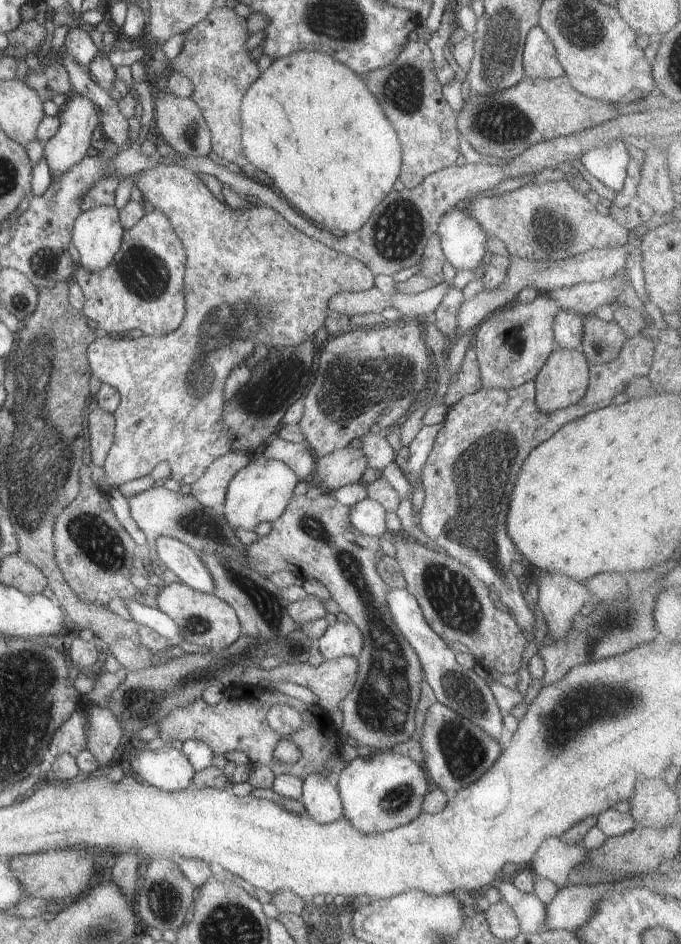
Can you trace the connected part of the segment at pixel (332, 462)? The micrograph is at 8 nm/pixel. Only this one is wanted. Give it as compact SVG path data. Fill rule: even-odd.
M350 447L331 452L315 461L312 484L331 494L343 486L360 482L368 467L366 455L360 449Z

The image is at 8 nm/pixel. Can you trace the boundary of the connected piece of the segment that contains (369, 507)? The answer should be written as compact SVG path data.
M362 499L349 507L349 519L365 535L381 538L387 530L387 510L375 500Z

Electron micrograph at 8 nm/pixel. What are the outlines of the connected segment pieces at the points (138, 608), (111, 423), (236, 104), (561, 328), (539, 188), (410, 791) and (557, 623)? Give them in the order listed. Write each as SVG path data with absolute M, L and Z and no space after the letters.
M133 596L123 597L123 601L131 614L132 620L136 621L138 625L142 624L152 628L154 632L158 632L158 634L167 638L171 646L179 646L184 641L179 626L160 609L143 605Z
M97 408L87 416L91 436L92 464L102 468L110 447L115 441L115 416Z
M215 6L186 36L181 52L172 60L173 72L186 75L193 84L192 98L203 112L211 130L212 146L225 164L238 164L244 174L272 187L271 178L256 168L243 153L241 143L241 104L244 93L258 80L262 69L257 65L257 53L247 46L250 36L246 19L239 17L226 6Z
M560 311L553 324L555 344L563 349L581 349L583 318L572 311Z
M568 181L546 182L545 184L526 183L523 188L512 192L499 193L490 197L481 196L464 203L464 209L482 226L488 237L496 237L507 246L509 256L532 262L559 260L573 257L592 249L615 249L624 246L629 239L629 230L624 228L612 215L601 215L584 193L576 190Z
M378 750L369 756L356 757L346 764L335 780L343 804L342 818L348 821L356 830L366 834L388 832L412 822L418 814L423 812L424 797L428 794L430 785L425 769L407 756L400 756L394 752Z
M542 572L537 585L539 586L539 600L537 604L548 628L547 641L560 641L574 628L574 615L578 614L584 604L592 602L593 594L584 583L579 583L577 580L559 572Z

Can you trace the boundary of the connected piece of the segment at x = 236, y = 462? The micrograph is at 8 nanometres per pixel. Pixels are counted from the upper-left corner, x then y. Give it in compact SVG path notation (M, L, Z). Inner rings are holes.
M230 451L210 464L208 470L191 485L191 495L202 506L214 509L225 504L225 494L234 475L252 459L250 453Z

